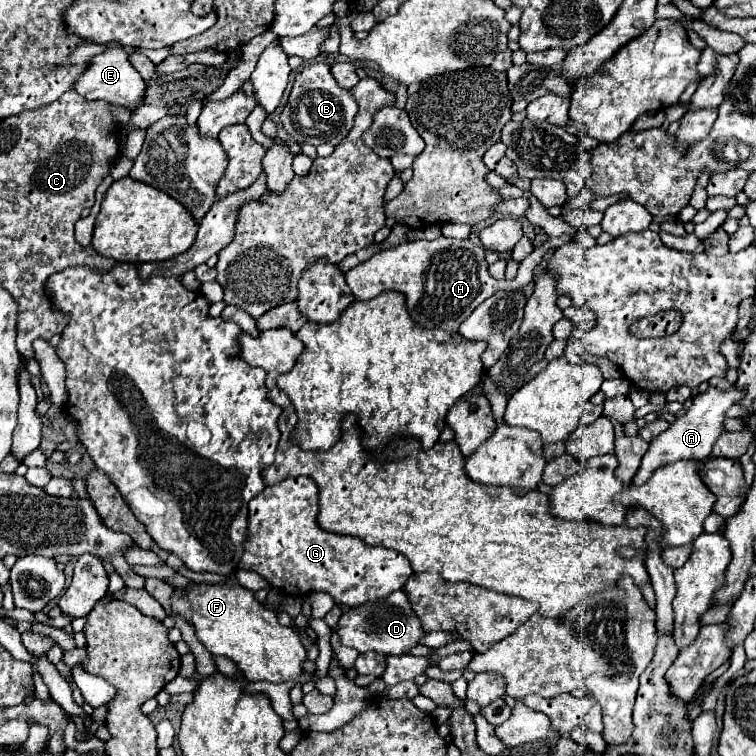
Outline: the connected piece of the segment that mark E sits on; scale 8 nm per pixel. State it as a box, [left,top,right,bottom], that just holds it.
[73,47,147,107]

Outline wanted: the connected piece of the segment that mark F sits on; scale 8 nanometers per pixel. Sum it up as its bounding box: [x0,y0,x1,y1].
[171,583,307,683]

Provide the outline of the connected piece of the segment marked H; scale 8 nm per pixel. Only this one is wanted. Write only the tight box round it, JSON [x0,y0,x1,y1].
[345,237,565,333]

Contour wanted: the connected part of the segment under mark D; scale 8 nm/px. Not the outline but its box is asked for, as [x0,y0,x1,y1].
[337,591,425,655]

